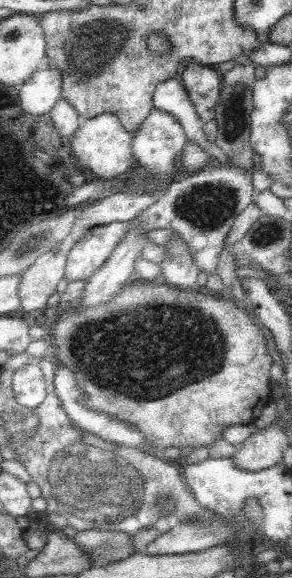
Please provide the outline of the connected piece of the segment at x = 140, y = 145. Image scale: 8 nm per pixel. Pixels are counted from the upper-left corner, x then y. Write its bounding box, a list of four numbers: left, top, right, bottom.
[132,109,187,194]

